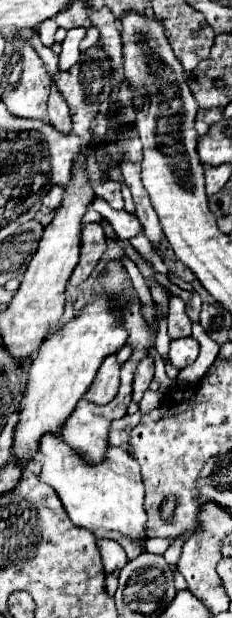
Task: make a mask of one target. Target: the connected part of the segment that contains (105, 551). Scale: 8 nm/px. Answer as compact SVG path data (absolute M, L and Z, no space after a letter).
M99 538L97 540L97 548L101 552L101 560L105 566L105 572L111 574L117 568L123 568L123 564L127 564L127 556L125 550L119 542L109 540L109 538Z

